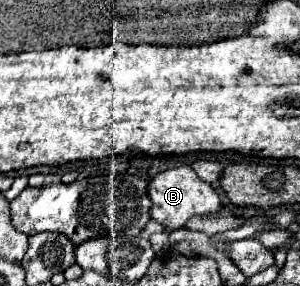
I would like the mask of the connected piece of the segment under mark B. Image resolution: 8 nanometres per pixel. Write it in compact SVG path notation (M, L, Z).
M178 166L178 168L170 168L166 172L156 174L148 184L148 194L152 200L150 214L158 224L164 226L166 232L184 228L186 222L196 216L208 216L220 210L220 198L212 188L212 184L200 180L190 166Z

